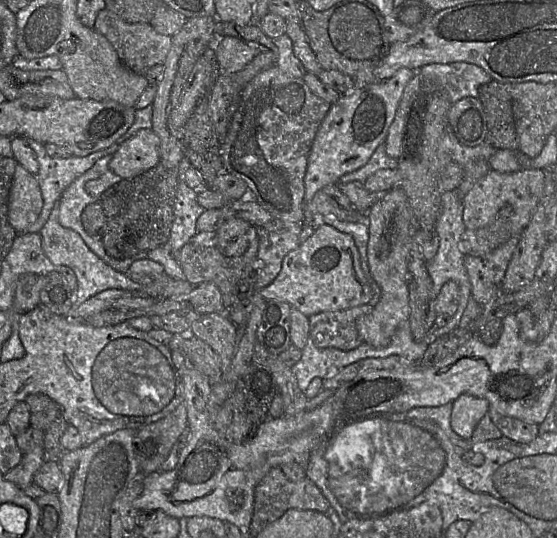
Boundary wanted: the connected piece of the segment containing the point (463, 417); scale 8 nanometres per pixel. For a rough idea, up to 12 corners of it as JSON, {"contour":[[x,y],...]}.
{"contour":[[462,394],[452,404],[451,428],[468,440],[489,402]]}

